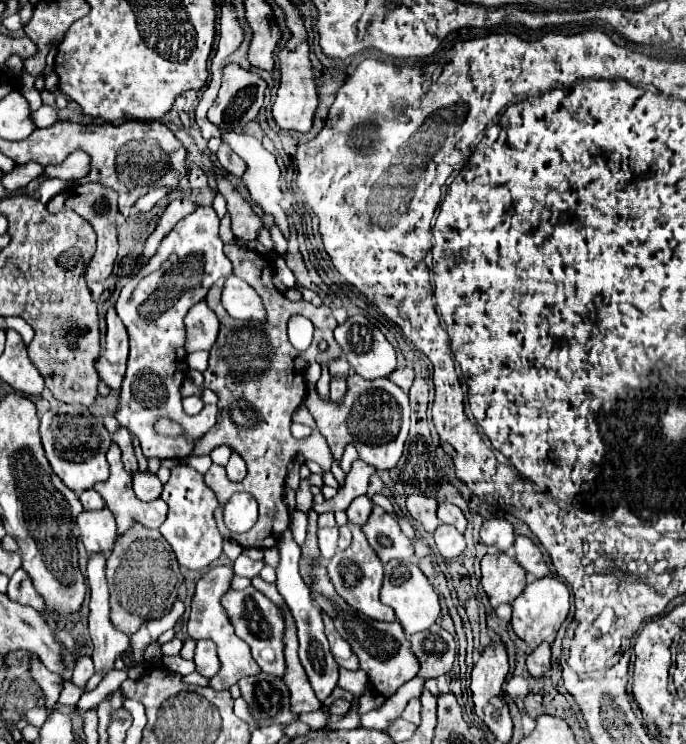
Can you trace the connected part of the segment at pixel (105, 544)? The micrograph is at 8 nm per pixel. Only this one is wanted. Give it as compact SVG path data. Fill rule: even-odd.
M109 509L83 511L77 519L77 525L89 555L107 553L113 549L113 543L117 539L117 527Z

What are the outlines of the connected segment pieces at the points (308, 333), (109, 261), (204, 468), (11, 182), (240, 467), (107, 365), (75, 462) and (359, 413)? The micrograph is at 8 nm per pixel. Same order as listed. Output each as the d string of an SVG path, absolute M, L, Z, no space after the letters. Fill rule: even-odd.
M293 315L287 323L287 331L289 331L289 341L297 351L305 351L311 341L313 341L313 325L307 317L303 315Z
M85 183L85 185L75 185L75 187L71 185L65 191L61 191L57 197L53 197L47 207L49 207L51 213L71 209L77 215L83 215L85 221L91 223L91 227L97 233L97 251L95 251L95 257L91 259L91 263L85 269L85 281L103 283L111 275L113 263L115 263L115 257L117 257L117 215L119 215L117 191L113 191L105 185L95 185L95 183Z
M209 455L192 456L188 459L187 464L204 475L211 467L212 461Z
M25 163L25 165L17 165L11 173L3 175L3 187L7 191L15 191L19 187L25 187L29 181L33 181L39 173L43 171L43 167L39 163Z
M237 453L231 455L231 459L229 459L229 463L227 463L225 469L227 469L227 477L231 481L241 481L247 474L246 463Z
M111 307L107 311L107 335L105 335L105 349L95 361L95 369L99 379L111 389L119 391L123 373L125 373L125 363L129 355L129 341L127 341L127 331L121 319L117 317L115 309Z
M61 405L57 411L47 411L41 417L41 439L53 471L71 491L81 493L91 489L95 483L107 481L109 463L105 453L111 445L111 435L101 419L91 415L85 405Z
M349 375L347 391L341 401L321 399L317 387L311 387L305 405L313 415L317 429L327 439L335 461L339 461L339 445L353 445L359 451L359 457L377 469L389 471L397 465L409 435L409 397L389 379L367 381L359 375Z

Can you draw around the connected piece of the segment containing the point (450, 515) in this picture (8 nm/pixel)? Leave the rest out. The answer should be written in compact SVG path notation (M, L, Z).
M441 503L439 509L437 509L437 517L439 517L441 523L453 525L459 533L465 533L467 519L465 519L465 515L461 513L459 507L455 507L455 505L451 505L451 503Z

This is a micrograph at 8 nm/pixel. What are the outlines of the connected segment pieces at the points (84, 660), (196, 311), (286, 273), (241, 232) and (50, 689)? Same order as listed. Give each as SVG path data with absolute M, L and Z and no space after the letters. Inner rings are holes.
M83 655L83 657L77 659L77 663L75 663L71 681L73 681L77 687L85 687L85 683L91 679L93 673L95 673L95 669L93 669L93 661L91 661L91 657L89 657L89 655Z
M205 301L197 303L187 313L185 327L187 327L187 343L185 343L187 353L211 349L219 335L219 321L217 321L215 313L211 313L211 309L207 307Z
M281 257L274 259L273 268L277 278L282 281L289 289L296 287L296 279L292 271L287 267L285 260Z
M217 177L217 191L227 201L233 235L245 243L253 241L257 237L257 229L263 227L261 219L251 211L249 203L237 193L237 189L229 183L227 177Z
M29 655L29 671L33 675L33 679L37 681L37 685L43 689L45 693L45 705L47 705L47 715L51 714L53 707L59 699L59 693L61 693L61 675L57 673L51 673L41 661L37 655Z

